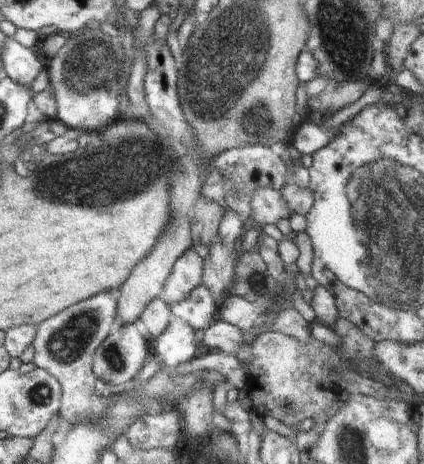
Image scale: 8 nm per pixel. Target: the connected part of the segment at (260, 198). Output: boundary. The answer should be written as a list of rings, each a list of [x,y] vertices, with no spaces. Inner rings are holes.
[[[264,186],[256,191],[252,198],[251,208],[253,218],[262,226],[276,224],[278,220],[290,218],[292,214],[292,210],[288,208],[281,192],[270,188],[270,186]]]

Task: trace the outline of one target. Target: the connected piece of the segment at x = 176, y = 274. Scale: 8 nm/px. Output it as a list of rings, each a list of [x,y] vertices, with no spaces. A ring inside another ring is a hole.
[[[191,247],[185,254],[174,262],[168,280],[164,282],[162,298],[169,307],[174,306],[178,300],[184,300],[194,288],[202,283],[204,275],[203,260]]]

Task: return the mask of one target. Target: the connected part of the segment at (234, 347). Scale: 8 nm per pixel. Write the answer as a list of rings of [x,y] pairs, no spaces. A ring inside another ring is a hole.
[[[216,320],[199,333],[199,341],[208,346],[209,351],[221,351],[235,356],[240,352],[244,336],[236,326]]]

